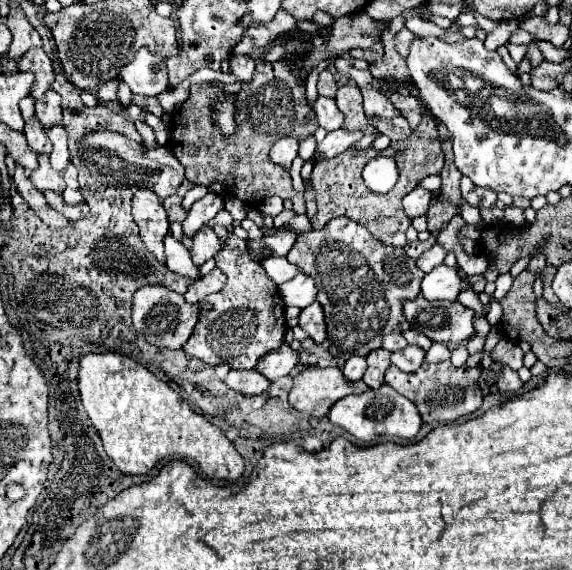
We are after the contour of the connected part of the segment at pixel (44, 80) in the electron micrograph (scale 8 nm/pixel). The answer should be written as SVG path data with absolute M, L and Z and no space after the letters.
M29 48L29 52L25 52L23 58L17 62L17 68L21 72L33 72L37 76L35 84L31 88L31 96L35 102L41 100L55 80L55 72L53 72L51 60L45 54L45 50L43 48Z

